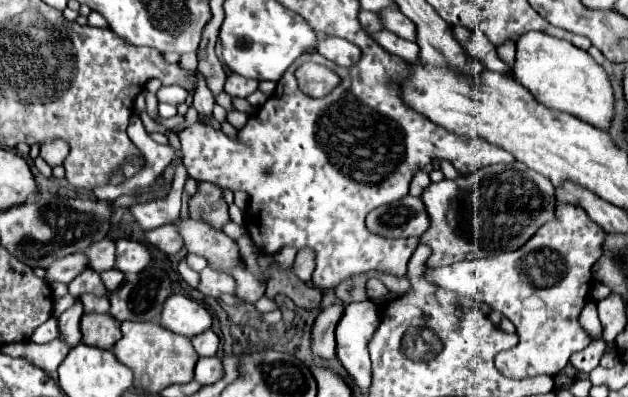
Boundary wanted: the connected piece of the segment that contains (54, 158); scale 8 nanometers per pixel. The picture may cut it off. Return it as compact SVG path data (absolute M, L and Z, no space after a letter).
M56 140L56 142L50 142L50 144L40 146L40 156L42 156L50 166L62 164L62 160L66 158L66 154L68 154L68 144L62 142L62 140Z

